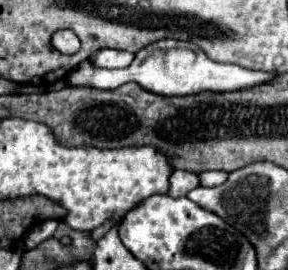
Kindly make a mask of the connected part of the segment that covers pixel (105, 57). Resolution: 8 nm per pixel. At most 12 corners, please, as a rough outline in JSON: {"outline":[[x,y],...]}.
{"outline":[[105,48],[91,58],[93,66],[120,69],[129,66],[135,54]]}

